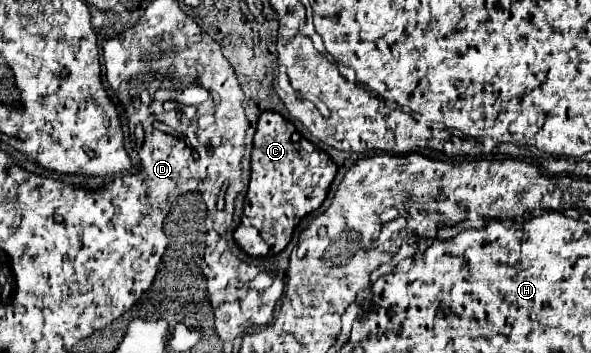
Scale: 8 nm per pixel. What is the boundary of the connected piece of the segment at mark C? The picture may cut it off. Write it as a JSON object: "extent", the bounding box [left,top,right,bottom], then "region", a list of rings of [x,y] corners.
{"extent":[234,111,336,257],"region":[[[262,111],[254,135],[250,161],[252,175],[246,191],[242,223],[234,231],[236,243],[248,255],[268,257],[280,253],[290,243],[296,225],[324,203],[328,187],[336,177],[336,163],[324,151],[316,155],[316,147],[294,135],[296,127],[288,119],[274,111]]]}

